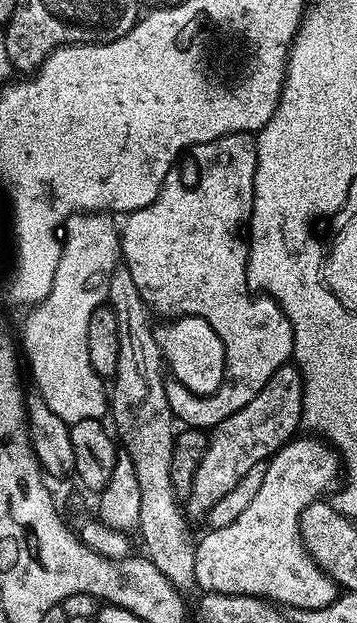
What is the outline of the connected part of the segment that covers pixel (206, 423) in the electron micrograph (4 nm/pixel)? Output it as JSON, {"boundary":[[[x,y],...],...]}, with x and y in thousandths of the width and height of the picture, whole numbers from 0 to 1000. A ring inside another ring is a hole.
{"boundary":[[[636,215],[597,228],[580,228],[563,234],[546,236],[549,260],[571,274],[560,279],[549,299],[538,299],[524,305],[521,300],[504,299],[504,292],[493,283],[473,283],[459,292],[459,299],[448,305],[448,313],[420,327],[409,327],[395,337],[373,337],[356,345],[359,350],[342,356],[342,374],[336,379],[333,406],[342,409],[345,425],[359,429],[364,443],[375,443],[375,456],[387,462],[387,469],[398,475],[398,482],[429,499],[437,498],[454,504],[448,507],[507,507],[527,506],[532,509],[566,509],[588,520],[599,533],[622,546],[630,555],[630,597],[627,613],[594,634],[555,637],[552,642],[535,644],[532,628],[513,623],[482,623],[471,628],[471,640],[479,652],[493,652],[493,658],[507,658],[510,668],[501,676],[527,687],[591,687],[608,684],[622,674],[633,674],[633,668],[644,668],[655,661],[667,661],[667,655],[678,655],[689,648],[700,648],[700,642],[711,642],[711,636],[723,636],[723,629],[734,629],[734,623],[745,623],[745,610],[756,610],[756,604],[768,604],[768,597],[779,597],[779,591],[810,586],[818,575],[818,554],[824,552],[824,539],[818,538],[818,517],[796,504],[787,491],[762,478],[748,475],[720,475],[695,462],[695,392],[672,374],[686,374],[689,358],[706,347],[706,323],[711,321],[711,276],[717,274],[717,225],[706,215]]]}

